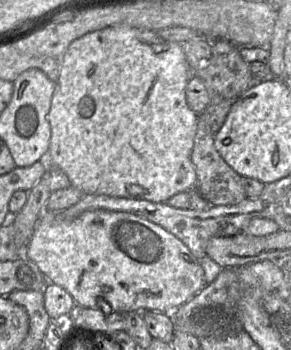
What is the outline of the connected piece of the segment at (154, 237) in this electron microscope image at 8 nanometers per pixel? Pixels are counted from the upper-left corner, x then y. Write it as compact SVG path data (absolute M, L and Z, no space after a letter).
M45 210L38 219L26 248L26 257L32 260L47 281L65 289L77 305L111 312L155 311L171 313L188 302L203 287L204 270L190 249L176 236L146 218L125 211L92 210L72 220Z

